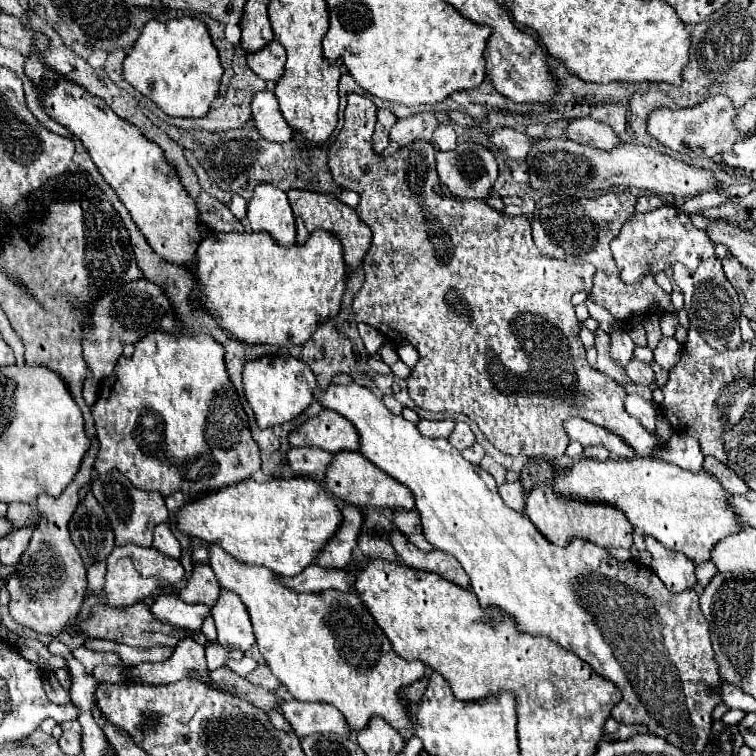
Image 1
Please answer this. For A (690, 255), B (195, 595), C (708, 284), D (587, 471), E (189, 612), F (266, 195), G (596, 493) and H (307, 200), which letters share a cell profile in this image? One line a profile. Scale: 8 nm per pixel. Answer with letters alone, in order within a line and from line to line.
A
B
C
D G
E
F
H

